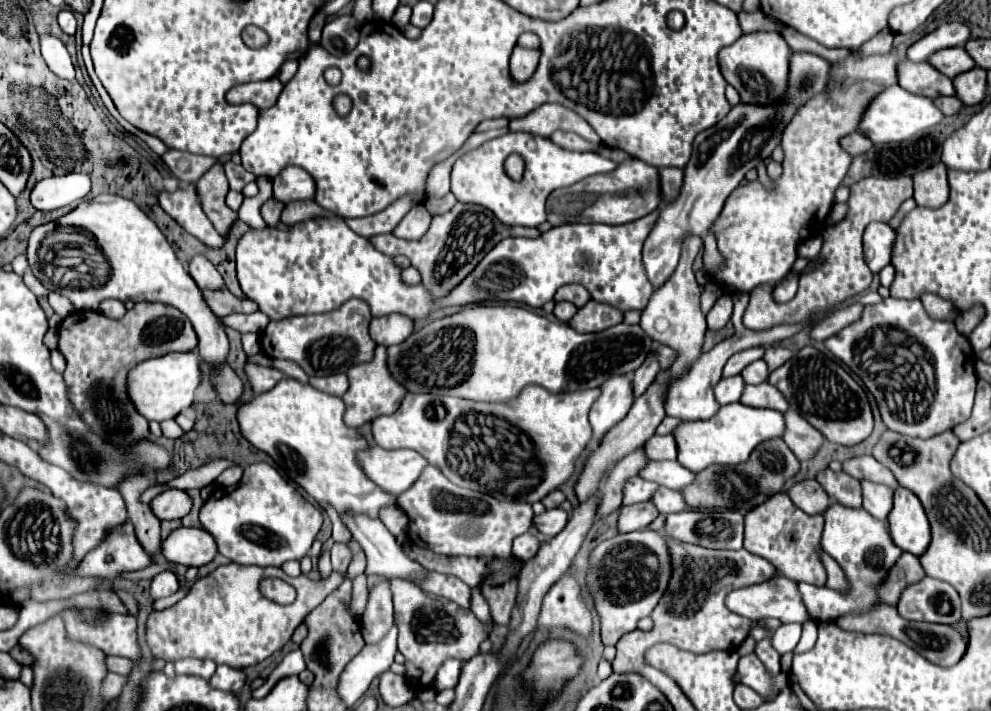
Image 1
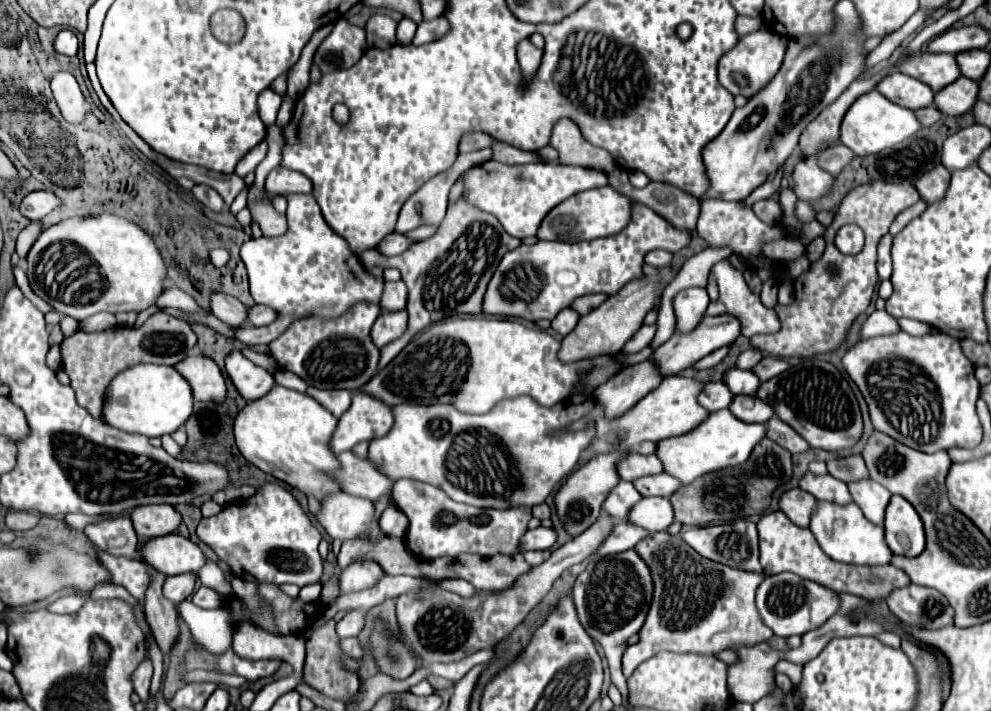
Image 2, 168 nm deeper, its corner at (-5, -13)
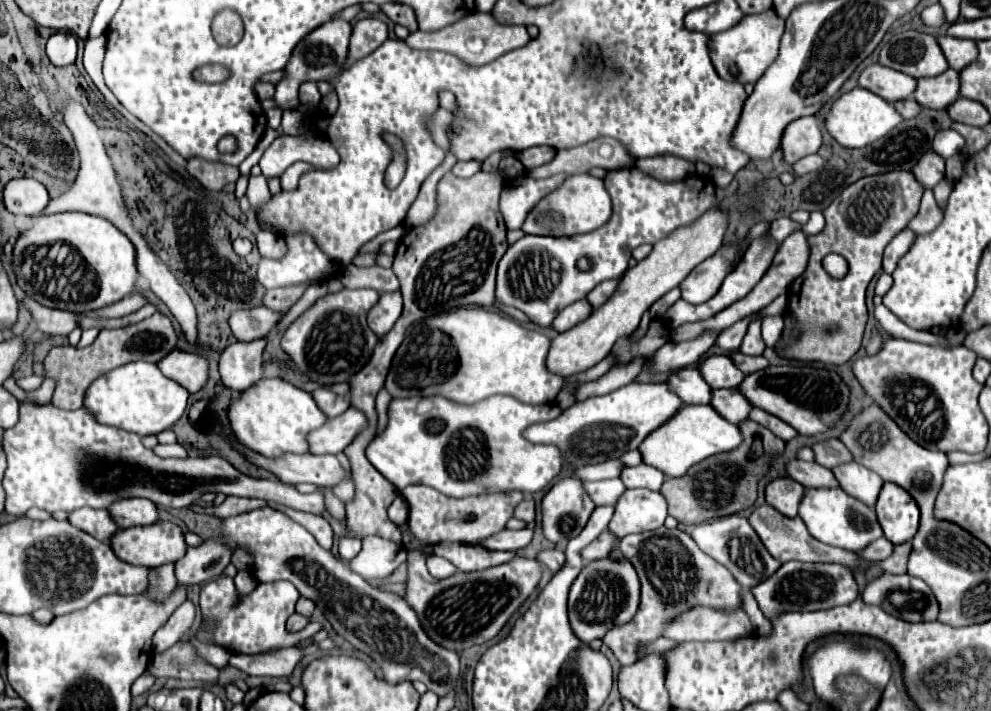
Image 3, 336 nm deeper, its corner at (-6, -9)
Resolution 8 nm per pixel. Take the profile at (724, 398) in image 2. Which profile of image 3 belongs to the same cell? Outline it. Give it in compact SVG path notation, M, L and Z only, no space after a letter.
M684 368L668 376L670 388L686 402L686 404L710 404L712 402L712 388L700 376L696 368Z

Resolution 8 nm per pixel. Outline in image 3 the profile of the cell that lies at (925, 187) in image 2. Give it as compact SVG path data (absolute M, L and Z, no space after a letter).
M930 150L920 158L912 172L924 188L934 188L944 178L944 158L936 156L936 152Z

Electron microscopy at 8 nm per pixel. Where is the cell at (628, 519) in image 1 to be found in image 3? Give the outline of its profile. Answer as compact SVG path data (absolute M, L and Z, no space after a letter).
M606 530L604 534L600 534L592 544L588 544L588 548L584 548L584 560L586 562L592 562L592 560L600 560L600 558L606 558L608 554L612 554L612 548L618 546L620 538L614 536L614 532Z

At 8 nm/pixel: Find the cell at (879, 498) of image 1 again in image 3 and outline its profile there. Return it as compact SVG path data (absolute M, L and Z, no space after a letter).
M848 462L848 464L836 466L832 472L838 478L840 488L844 492L848 492L850 496L858 498L868 508L874 508L876 506L880 488L884 486L884 480L876 472L864 468L858 462Z

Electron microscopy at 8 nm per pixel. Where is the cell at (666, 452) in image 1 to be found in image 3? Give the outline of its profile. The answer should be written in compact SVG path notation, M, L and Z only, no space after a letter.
M608 460L608 462L580 468L574 474L580 476L582 480L602 480L602 478L618 478L622 470L624 470L624 464L620 460Z

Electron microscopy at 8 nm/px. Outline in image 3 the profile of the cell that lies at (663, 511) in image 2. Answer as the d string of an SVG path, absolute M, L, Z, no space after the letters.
M626 490L616 502L616 512L608 524L616 536L648 532L664 526L666 500L652 490Z

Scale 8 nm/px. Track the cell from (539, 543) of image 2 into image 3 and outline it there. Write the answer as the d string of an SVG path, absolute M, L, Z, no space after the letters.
M524 528L524 530L502 530L494 536L490 536L482 546L490 548L490 550L520 550L526 548L532 542L534 530L532 528Z

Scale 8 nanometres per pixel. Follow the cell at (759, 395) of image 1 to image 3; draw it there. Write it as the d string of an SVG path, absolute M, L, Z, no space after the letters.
M738 388L734 390L714 390L712 392L712 406L716 408L716 412L720 412L720 416L724 416L726 420L740 424L744 420L748 420L750 410L754 408L744 394L740 394Z

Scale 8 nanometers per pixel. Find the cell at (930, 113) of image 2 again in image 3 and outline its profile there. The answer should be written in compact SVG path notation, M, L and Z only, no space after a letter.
M914 98L900 100L900 102L896 102L894 106L896 106L896 110L898 110L904 118L914 118L914 116L916 116L916 114L920 114L920 110L922 110L922 106L920 106Z

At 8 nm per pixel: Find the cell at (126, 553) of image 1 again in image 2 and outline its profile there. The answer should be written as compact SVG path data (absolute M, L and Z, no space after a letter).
M125 516L93 522L85 526L85 534L93 544L113 556L133 558L137 554L137 536L131 528L131 520Z

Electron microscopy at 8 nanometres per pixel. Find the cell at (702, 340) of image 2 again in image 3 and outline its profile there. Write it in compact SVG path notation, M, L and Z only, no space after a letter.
M802 230L792 232L792 234L790 234L790 236L778 246L778 252L774 254L772 266L766 270L766 274L762 276L762 280L758 282L758 286L756 286L746 298L734 302L732 306L728 306L726 310L718 312L716 316L712 316L712 318L708 318L708 320L700 320L700 322L692 322L692 324L682 324L682 326L674 328L674 330L670 332L670 338L672 338L672 340L678 340L678 342L686 342L686 340L692 340L692 338L702 336L702 334L708 332L708 330L720 334L720 332L724 332L726 328L730 328L732 324L736 324L738 320L744 320L744 318L748 318L748 316L760 312L760 310L766 308L776 296L784 294L786 288L790 286L790 282L796 280L796 278L806 270L806 264L808 264L808 252L810 252L810 250L808 250L808 242L806 242L806 234L804 234Z

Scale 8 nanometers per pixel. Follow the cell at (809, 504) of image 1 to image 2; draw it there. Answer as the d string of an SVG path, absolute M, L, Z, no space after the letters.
M801 488L787 490L787 492L781 494L781 498L779 498L779 508L781 508L781 512L785 512L787 518L789 518L793 524L803 526L803 528L809 526L809 516L811 516L815 504L817 504L817 500L815 500L811 494L803 492Z

